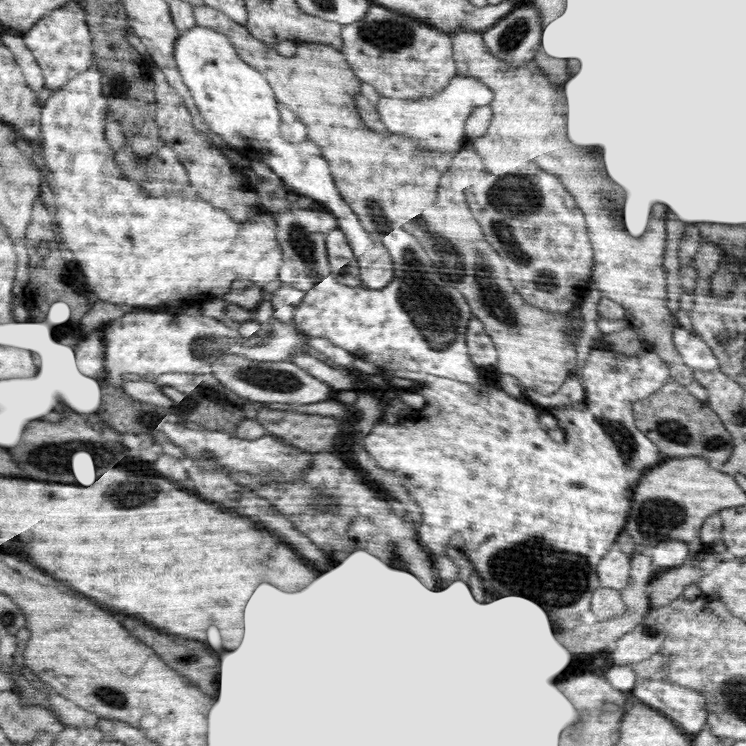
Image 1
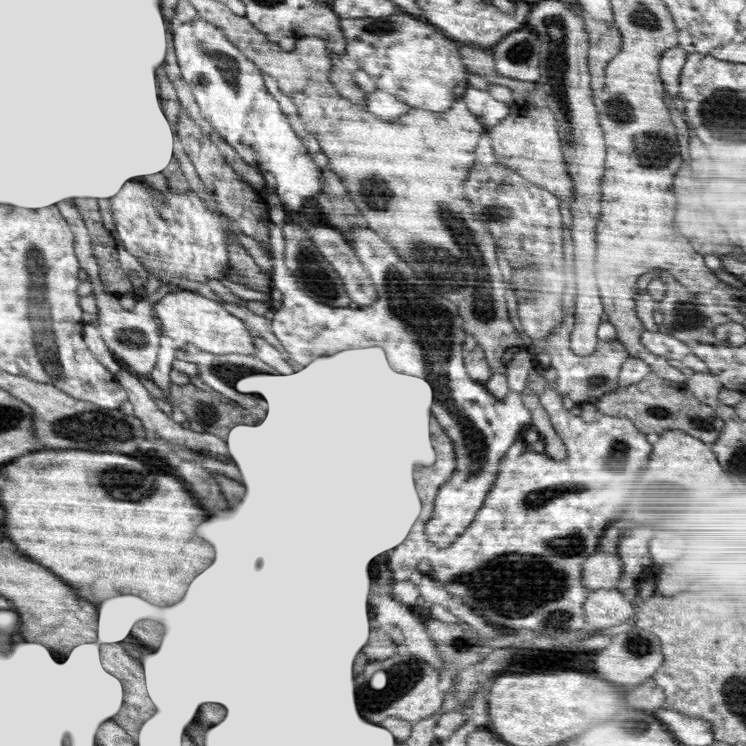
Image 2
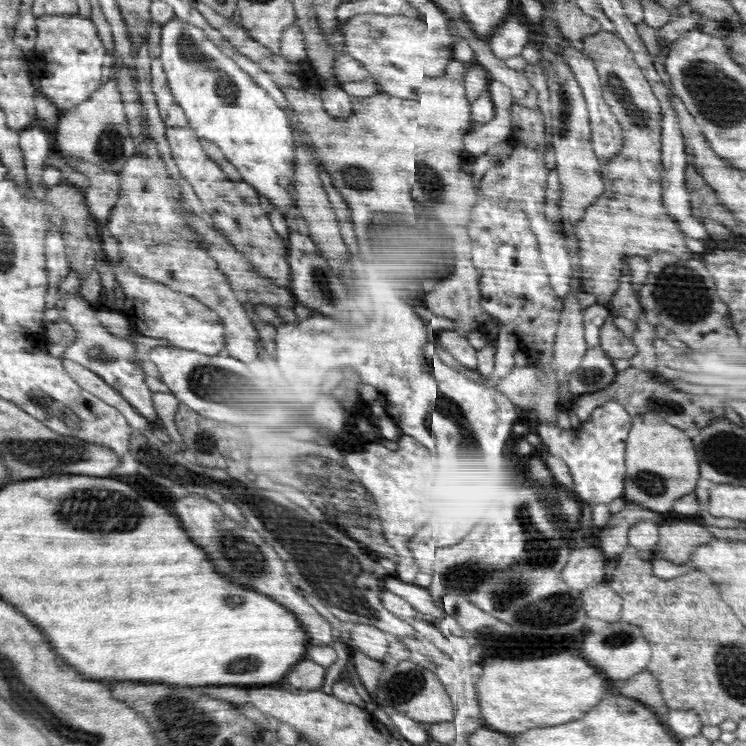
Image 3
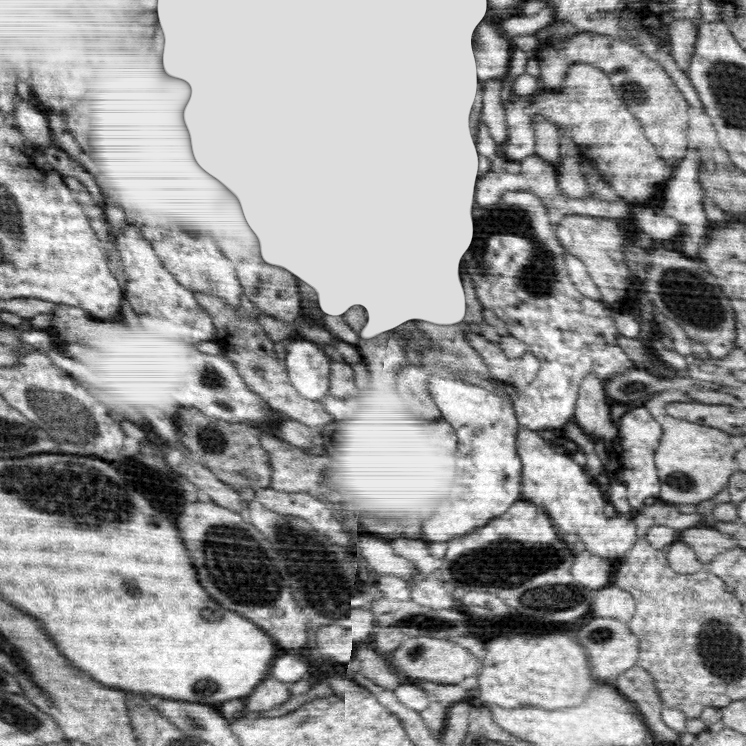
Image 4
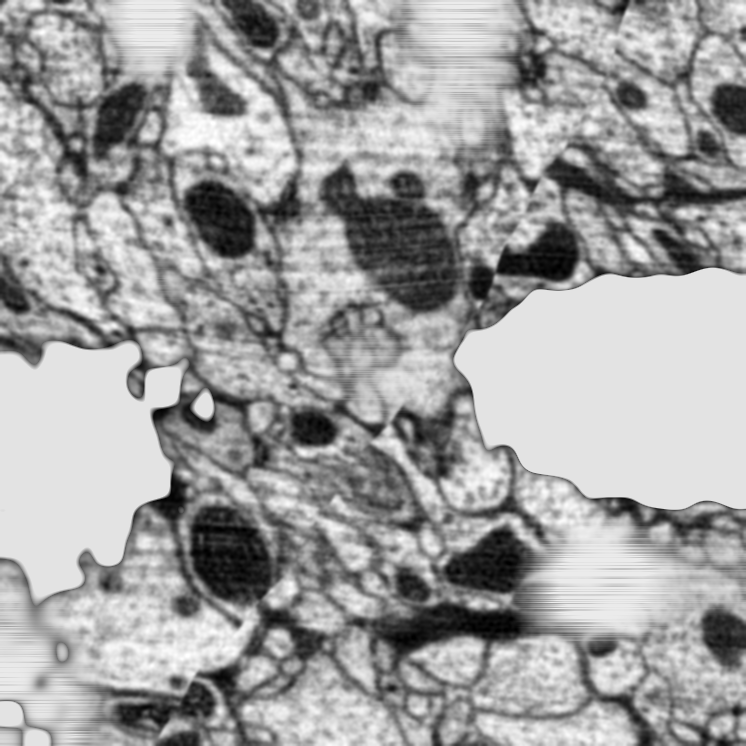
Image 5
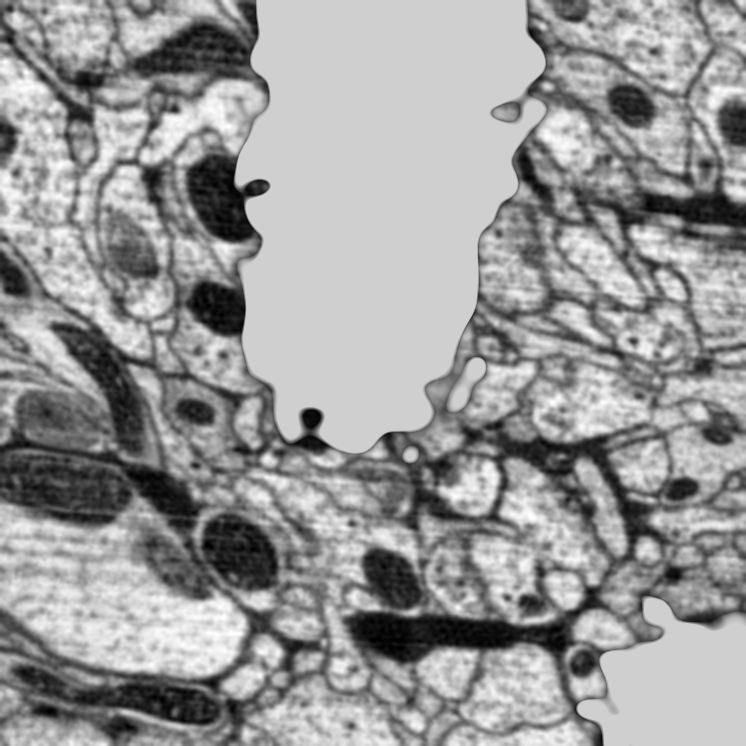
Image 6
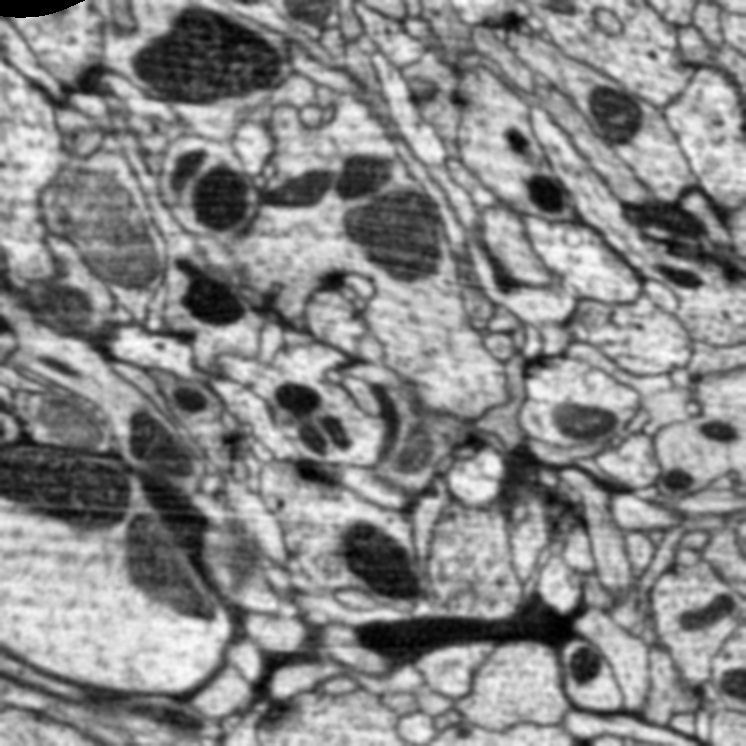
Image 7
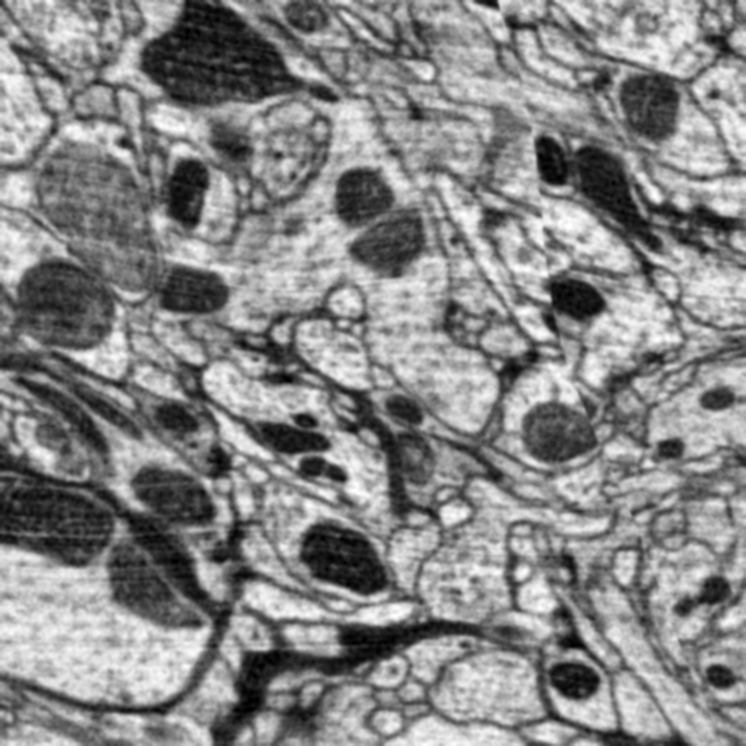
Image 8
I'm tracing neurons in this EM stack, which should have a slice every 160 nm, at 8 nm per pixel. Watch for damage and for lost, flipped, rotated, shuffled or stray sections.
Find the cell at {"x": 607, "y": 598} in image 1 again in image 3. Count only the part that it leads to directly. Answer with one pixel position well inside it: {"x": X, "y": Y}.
{"x": 603, "y": 602}

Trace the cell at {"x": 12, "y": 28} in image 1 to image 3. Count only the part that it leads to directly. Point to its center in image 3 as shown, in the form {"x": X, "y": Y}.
{"x": 55, "y": 1}

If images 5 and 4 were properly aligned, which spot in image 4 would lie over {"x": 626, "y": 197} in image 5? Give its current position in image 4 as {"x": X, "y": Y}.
{"x": 617, "y": 213}

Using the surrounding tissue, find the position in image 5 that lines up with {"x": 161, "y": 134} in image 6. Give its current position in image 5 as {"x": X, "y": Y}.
{"x": 159, "y": 151}

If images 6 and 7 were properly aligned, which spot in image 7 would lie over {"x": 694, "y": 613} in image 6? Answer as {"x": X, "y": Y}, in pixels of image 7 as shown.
{"x": 691, "y": 610}

